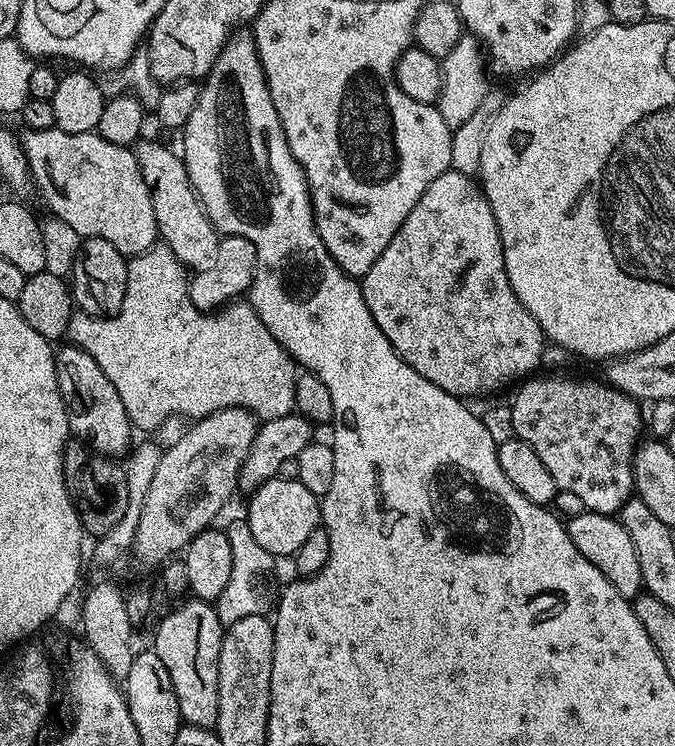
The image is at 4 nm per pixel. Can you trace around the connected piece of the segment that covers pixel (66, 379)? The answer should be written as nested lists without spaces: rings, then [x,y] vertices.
[[[57,347],[55,354],[58,390],[68,415],[69,433],[85,440],[92,447],[93,453],[113,458],[123,457],[133,447],[134,429],[126,414],[126,406],[122,406],[122,398],[118,398],[118,390],[114,390],[114,382],[102,374],[102,366],[98,366],[98,362],[94,362],[86,350],[67,347]]]

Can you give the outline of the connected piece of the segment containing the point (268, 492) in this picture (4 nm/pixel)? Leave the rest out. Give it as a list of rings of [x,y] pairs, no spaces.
[[[300,479],[268,480],[262,486],[258,486],[255,492],[247,497],[248,512],[246,519],[254,539],[273,558],[287,556],[292,558],[316,528],[321,527],[320,514],[321,497],[315,496]]]

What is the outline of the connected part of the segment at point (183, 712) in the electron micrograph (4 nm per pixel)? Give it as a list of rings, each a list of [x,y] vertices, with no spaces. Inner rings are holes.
[[[185,599],[173,612],[168,612],[156,628],[154,650],[166,670],[170,670],[170,682],[174,682],[174,694],[178,698],[180,719],[190,728],[215,729],[218,722],[218,654],[222,646],[225,627],[220,624],[215,607],[209,601]]]

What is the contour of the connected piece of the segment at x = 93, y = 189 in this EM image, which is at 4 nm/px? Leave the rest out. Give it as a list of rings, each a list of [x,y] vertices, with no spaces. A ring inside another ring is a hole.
[[[58,127],[50,130],[27,130],[23,133],[22,143],[31,183],[36,184],[42,199],[48,208],[69,228],[77,232],[77,237],[102,238],[110,242],[110,246],[122,253],[125,258],[139,256],[157,243],[156,219],[154,218],[154,202],[150,198],[150,190],[146,186],[146,178],[142,178],[142,170],[138,170],[135,151],[131,147],[114,146],[114,142],[106,142],[99,132],[63,132]]]

